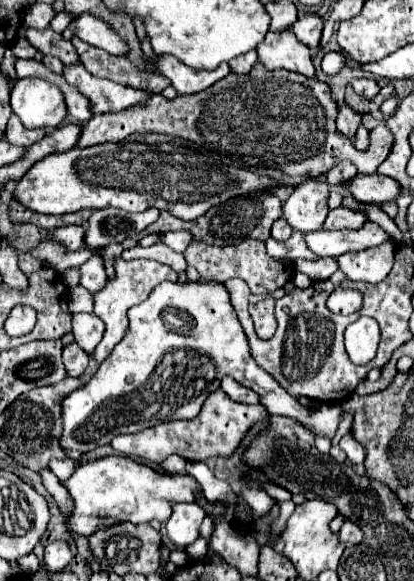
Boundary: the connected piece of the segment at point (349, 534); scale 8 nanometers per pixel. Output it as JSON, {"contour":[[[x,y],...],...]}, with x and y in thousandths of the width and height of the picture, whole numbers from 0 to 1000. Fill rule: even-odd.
{"contour":[[[833,897],[829,907],[824,907],[824,914],[819,914],[819,928],[833,938],[862,938],[862,935],[877,931],[877,914],[857,900]]]}

